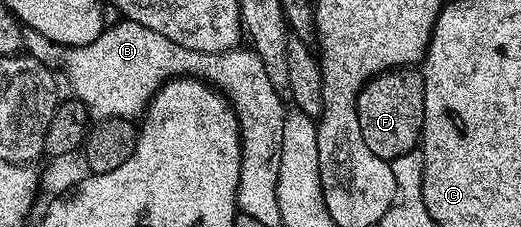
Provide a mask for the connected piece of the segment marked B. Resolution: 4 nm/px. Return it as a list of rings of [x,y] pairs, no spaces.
[[[122,19],[120,23],[110,23],[95,42],[74,48],[56,44],[38,32],[26,31],[23,48],[28,55],[44,64],[65,63],[65,76],[73,87],[72,95],[83,102],[94,121],[110,118],[133,120],[148,109],[150,100],[166,80],[192,76],[212,84],[229,99],[241,124],[242,145],[256,150],[262,142],[276,142],[283,130],[287,104],[275,86],[271,86],[263,62],[252,47],[238,46],[229,52],[196,52],[179,46],[179,42],[171,42],[171,38],[163,38],[163,34],[147,26],[139,26],[139,22],[134,20]]]

